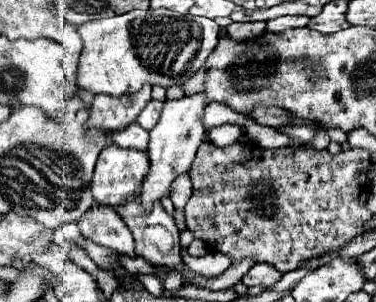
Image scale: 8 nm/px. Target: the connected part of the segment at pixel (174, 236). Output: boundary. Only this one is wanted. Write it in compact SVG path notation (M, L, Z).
M134 195L134 199L128 199L126 203L114 207L114 211L128 225L128 229L132 231L134 241L136 241L136 253L140 257L144 257L146 261L150 261L156 267L164 265L164 267L174 269L174 267L182 265L179 229L176 227L176 223L174 223L174 219L162 209L160 201L154 203L152 211L144 211L142 203L138 203L138 195Z

